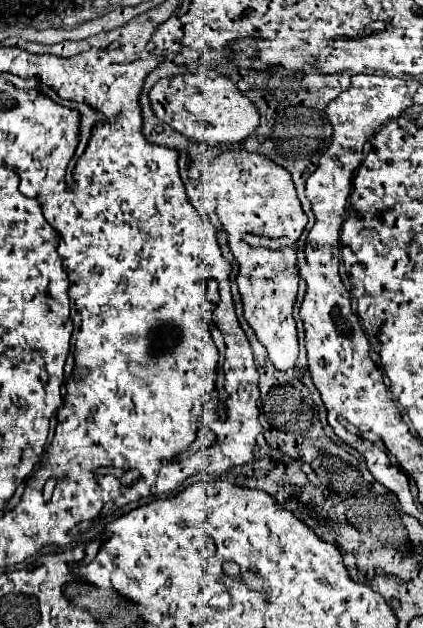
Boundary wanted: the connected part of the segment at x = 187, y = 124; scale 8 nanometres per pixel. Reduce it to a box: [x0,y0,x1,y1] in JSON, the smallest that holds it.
[149,70,259,146]

